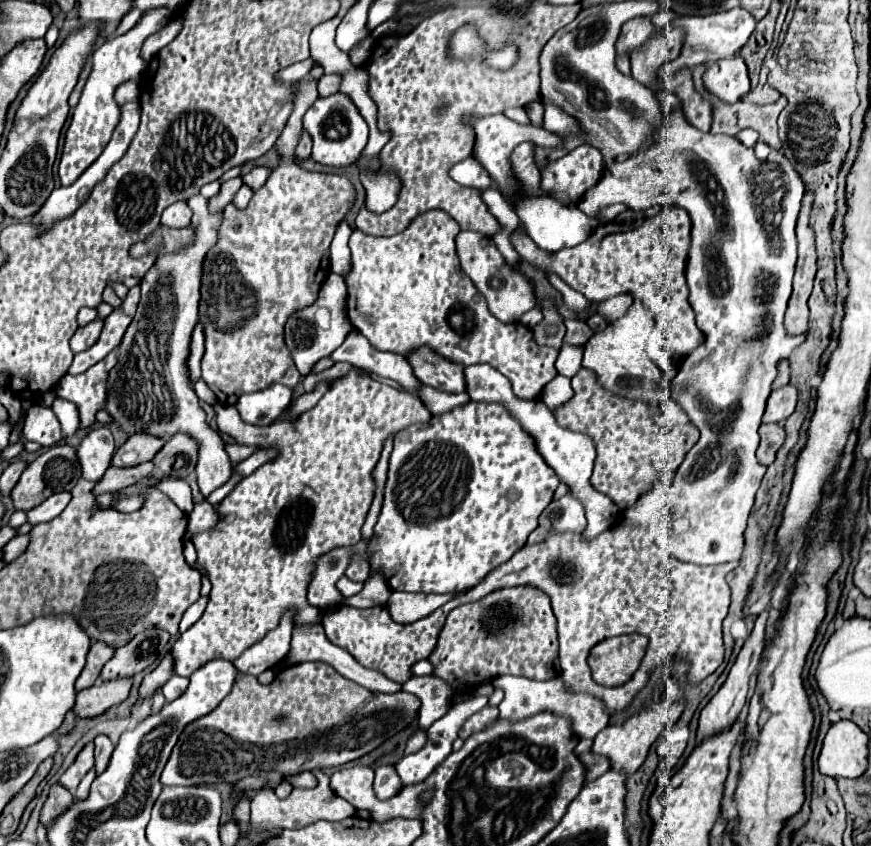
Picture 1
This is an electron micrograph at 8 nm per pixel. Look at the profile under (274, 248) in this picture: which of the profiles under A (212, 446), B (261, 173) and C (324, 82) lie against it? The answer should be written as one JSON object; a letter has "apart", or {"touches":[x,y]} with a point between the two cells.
{"A":{"touches":[204,261]},"B":{"touches":[265,181]},"C":{"touches":[317,89]}}

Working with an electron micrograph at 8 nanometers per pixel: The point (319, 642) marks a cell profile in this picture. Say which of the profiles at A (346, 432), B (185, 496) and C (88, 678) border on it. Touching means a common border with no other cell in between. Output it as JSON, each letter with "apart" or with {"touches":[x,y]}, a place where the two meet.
{"A":{"touches":[308,624]},"B":"apart","C":"apart"}

